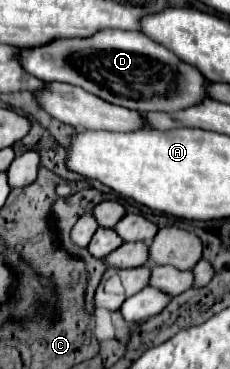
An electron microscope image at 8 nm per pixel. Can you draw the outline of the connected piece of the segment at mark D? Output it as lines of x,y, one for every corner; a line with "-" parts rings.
102,30
90,38
56,40
40,48
22,50
20,62
28,74
44,82
76,84
106,102
136,112
176,112
208,100
208,80
202,72
184,60
180,62
172,50
142,32

